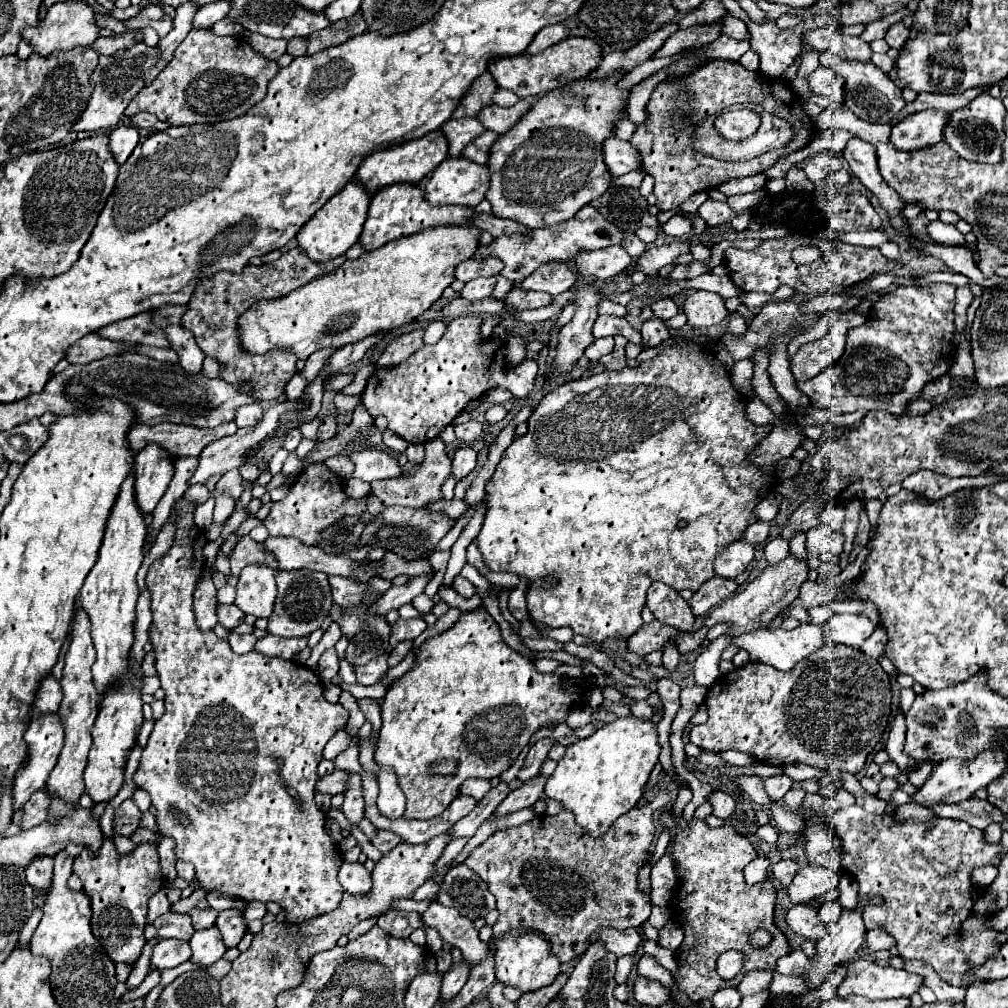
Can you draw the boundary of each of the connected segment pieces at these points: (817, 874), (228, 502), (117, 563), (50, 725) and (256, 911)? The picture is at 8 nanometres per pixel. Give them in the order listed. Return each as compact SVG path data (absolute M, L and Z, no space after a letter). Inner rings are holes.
M804 861L804 863L800 863L796 877L792 879L792 883L788 887L790 901L792 903L810 903L814 897L820 897L820 895L828 893L830 889L836 889L838 881L840 881L838 873Z
M223 493L215 498L215 507L213 512L214 522L225 522L233 512L235 507L235 500L228 495Z
M134 469L124 479L118 499L112 507L112 513L106 521L106 531L102 539L102 547L98 553L98 561L88 573L82 591L78 595L78 603L86 609L92 621L92 641L96 647L96 663L92 667L94 685L102 695L112 681L120 679L128 671L128 655L134 641L134 619L136 619L136 571L144 559L144 537L146 523L142 513L138 513L138 505L134 505Z
M58 711L54 713L44 713L42 717L30 721L30 727L28 731L24 733L24 739L28 743L28 755L30 755L30 761L28 765L16 775L16 781L14 781L14 811L20 809L34 791L42 789L46 785L46 777L52 773L54 765L56 765L56 759L58 759L58 753L62 751L62 721L58 721Z
M250 901L246 904L244 916L247 922L250 922L256 919L262 919L266 912L266 904L259 901Z

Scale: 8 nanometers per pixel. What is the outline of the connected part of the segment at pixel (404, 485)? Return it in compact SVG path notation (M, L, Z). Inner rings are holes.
M436 437L434 441L428 441L426 445L426 459L424 463L412 473L412 475L404 475L398 479L382 479L382 481L372 481L372 493L376 497L380 497L380 501L384 505L406 505L406 507L422 507L430 501L438 501L442 499L440 493L440 485L444 483L444 479L450 475L450 457L446 455L446 445L440 437Z

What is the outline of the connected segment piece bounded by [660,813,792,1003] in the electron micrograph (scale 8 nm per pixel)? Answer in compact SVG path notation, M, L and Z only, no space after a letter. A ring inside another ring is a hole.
M664 813L660 821L664 829L668 829L672 835L670 843L674 863L678 865L682 875L682 881L676 887L676 895L672 899L674 915L686 933L684 943L676 951L680 969L678 973L674 973L674 979L678 981L678 987L694 1003L700 1003L706 997L710 999L712 993L720 987L736 987L742 981L742 977L754 969L774 971L776 961L792 949L782 931L774 925L776 891L772 883L768 879L758 885L748 885L744 881L744 867L758 857L752 843L746 837L738 835L730 825L712 829L700 819L694 819L692 823L680 819L678 823L674 823L672 813ZM676 825L680 827L678 833ZM756 929L764 929L772 935L770 945L754 947L750 943L750 935ZM730 949L742 951L746 955L746 961L740 975L736 975L730 981L724 981L716 973L716 959Z

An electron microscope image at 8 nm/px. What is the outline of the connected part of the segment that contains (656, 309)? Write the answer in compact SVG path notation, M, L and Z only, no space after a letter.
M665 298L655 302L652 305L652 311L664 320L668 320L678 314L678 308L672 298Z

